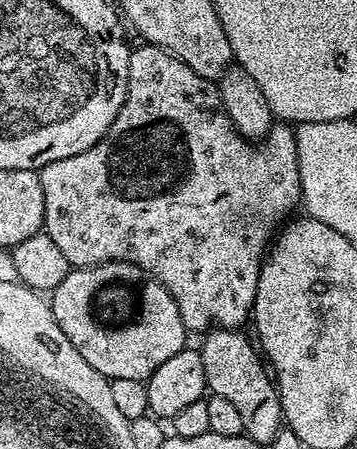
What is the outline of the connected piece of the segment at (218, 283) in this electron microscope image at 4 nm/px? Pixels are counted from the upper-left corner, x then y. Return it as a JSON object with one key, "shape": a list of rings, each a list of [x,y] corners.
{"shape":[[[141,44],[138,47],[138,50],[137,47],[130,49],[127,92],[123,100],[123,108],[119,108],[119,116],[115,116],[111,128],[107,128],[104,136],[90,150],[79,152],[79,156],[67,156],[67,160],[55,160],[41,167],[39,173],[43,184],[43,204],[45,205],[43,232],[51,236],[51,240],[55,240],[55,245],[63,251],[63,256],[67,256],[70,267],[98,266],[104,262],[136,264],[144,274],[163,284],[163,288],[167,288],[167,292],[171,294],[179,308],[179,316],[183,316],[186,331],[208,332],[244,327],[244,322],[248,323],[253,313],[259,272],[267,247],[274,235],[278,233],[282,223],[290,217],[288,214],[293,209],[298,209],[301,201],[297,135],[294,127],[289,124],[274,124],[264,138],[257,141],[246,139],[234,128],[225,111],[219,108],[217,88],[210,79],[191,72],[191,68],[183,64],[183,60],[179,60],[174,54],[169,54],[165,50],[160,50],[158,46]]]}

